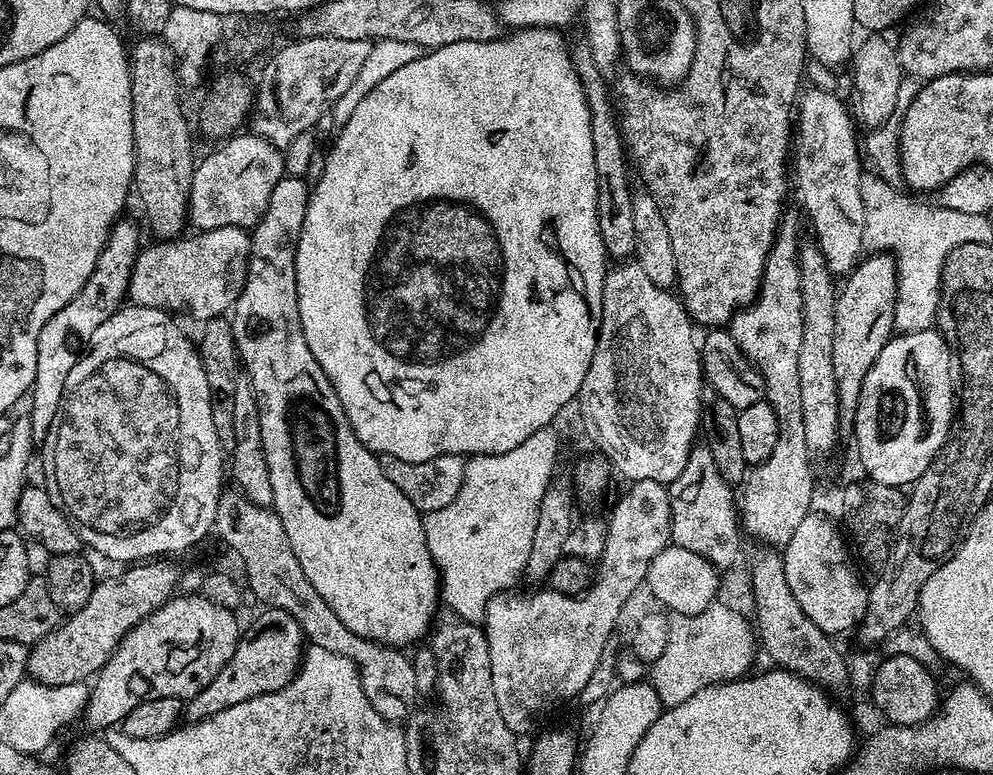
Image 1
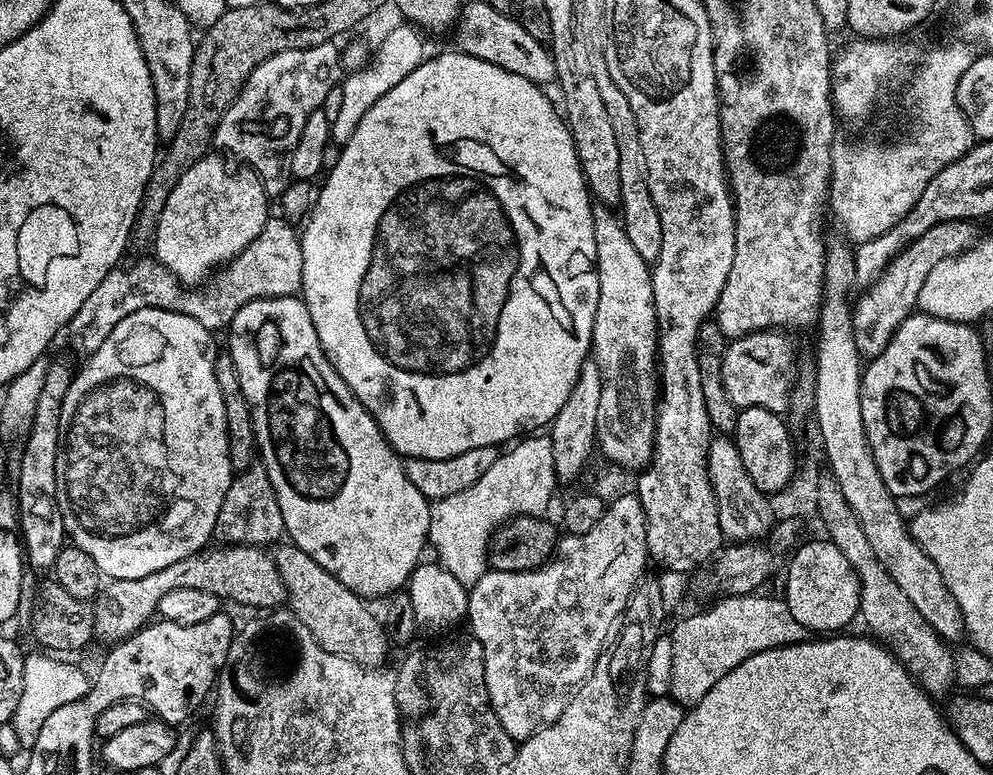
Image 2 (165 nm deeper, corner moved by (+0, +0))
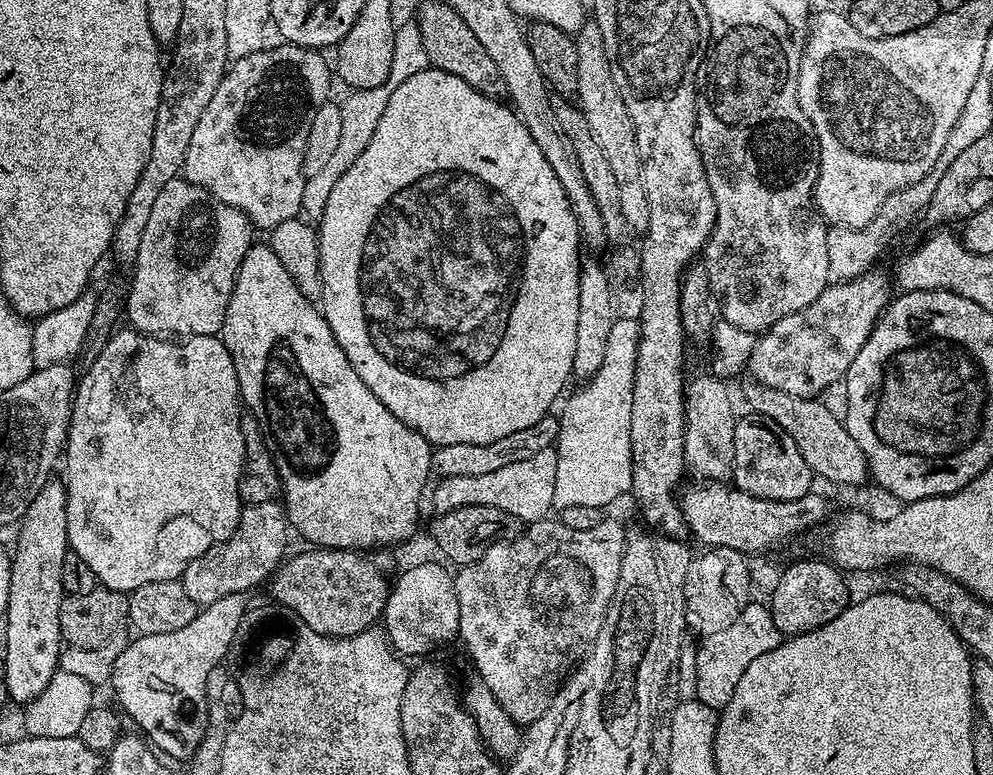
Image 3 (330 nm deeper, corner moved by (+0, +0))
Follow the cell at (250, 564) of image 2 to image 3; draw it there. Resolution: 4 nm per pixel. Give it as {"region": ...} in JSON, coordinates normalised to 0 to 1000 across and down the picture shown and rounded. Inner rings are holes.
{"region":[[[317,705],[309,710],[299,717],[291,716],[274,739],[273,773],[299,790],[312,813],[325,821],[355,821],[376,809],[387,792],[393,763],[392,745],[363,710]]]}

